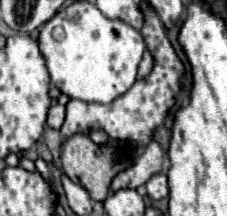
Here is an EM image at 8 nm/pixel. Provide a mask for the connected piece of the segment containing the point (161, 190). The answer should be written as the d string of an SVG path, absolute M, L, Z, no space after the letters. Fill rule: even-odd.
M165 172L155 174L155 176L153 176L153 178L145 184L145 188L147 188L147 196L149 196L151 200L161 200L161 198L167 198L167 194L169 194L167 174L165 174Z

